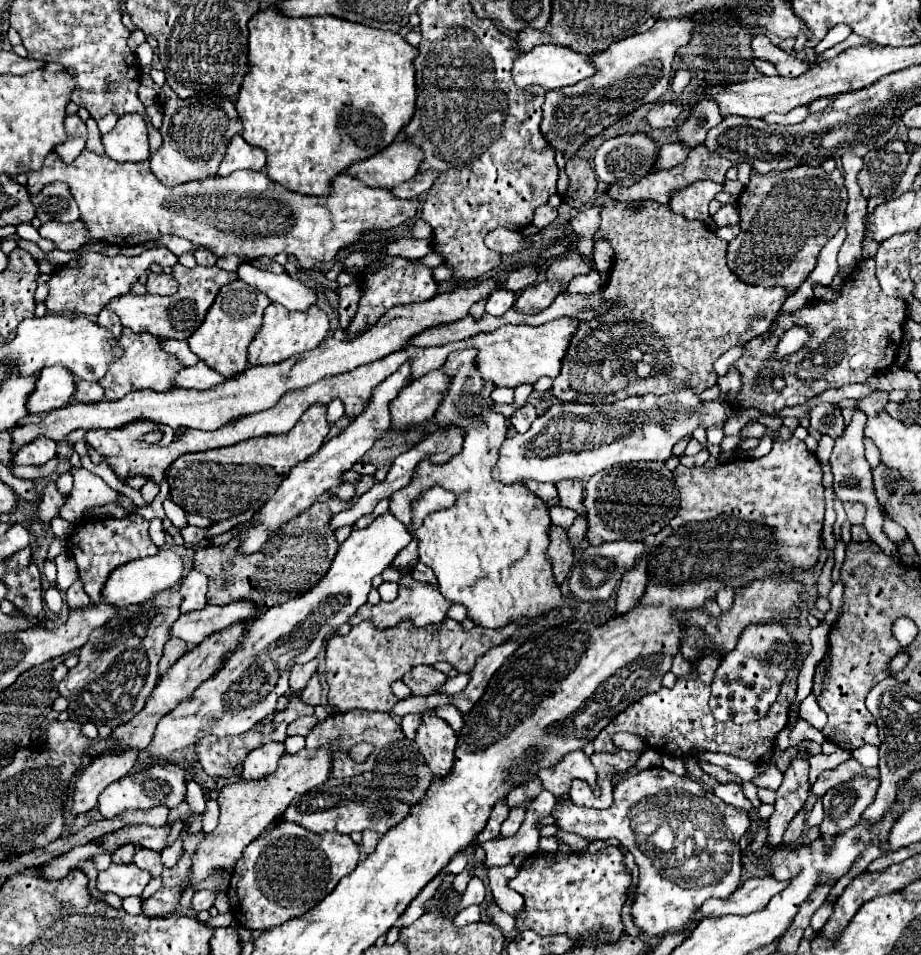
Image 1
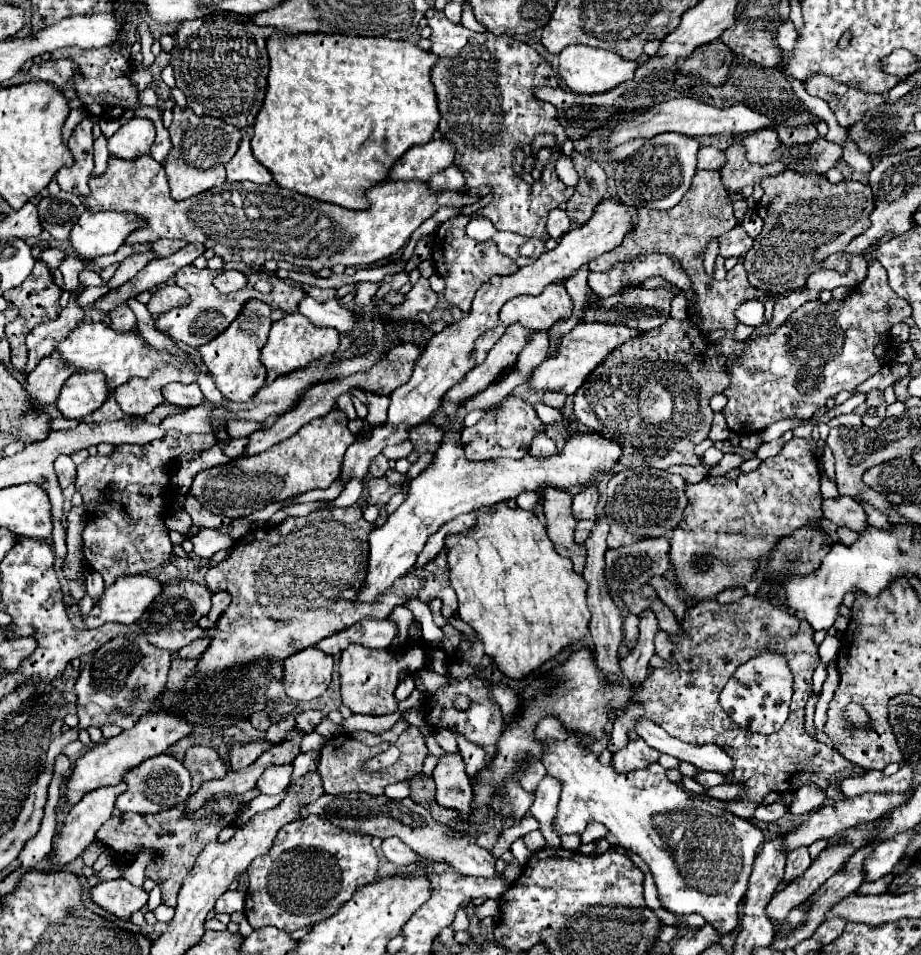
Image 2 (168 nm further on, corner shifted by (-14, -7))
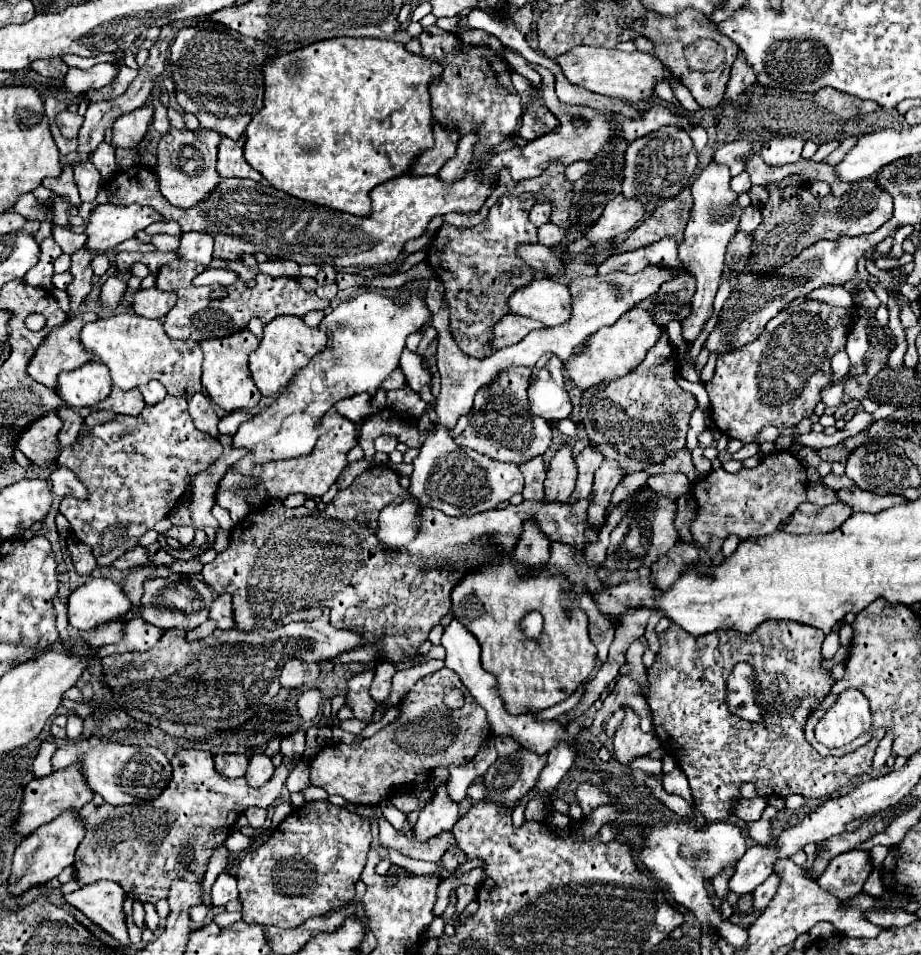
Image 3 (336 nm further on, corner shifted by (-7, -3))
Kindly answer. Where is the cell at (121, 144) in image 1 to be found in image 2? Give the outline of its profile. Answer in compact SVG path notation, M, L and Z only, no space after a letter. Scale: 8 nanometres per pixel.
M132 117L110 139L108 149L120 159L136 159L148 155L154 143L154 123L144 117Z

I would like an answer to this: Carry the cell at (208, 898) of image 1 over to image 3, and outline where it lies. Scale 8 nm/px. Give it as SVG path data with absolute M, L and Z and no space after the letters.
M221 873L211 887L211 905L225 905L231 899L237 899L237 879L233 875Z

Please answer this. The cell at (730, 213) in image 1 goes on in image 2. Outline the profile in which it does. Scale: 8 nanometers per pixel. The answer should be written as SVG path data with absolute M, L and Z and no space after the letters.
M734 227L728 233L720 235L718 239L720 239L720 255L722 257L738 257L738 259L742 259L754 243L752 237L748 237L742 227Z

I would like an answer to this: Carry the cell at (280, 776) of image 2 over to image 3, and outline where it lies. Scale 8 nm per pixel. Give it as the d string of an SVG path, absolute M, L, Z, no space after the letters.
M255 753L249 761L245 779L251 787L261 787L273 777L273 771L275 771L275 765L271 763L271 759L265 753Z

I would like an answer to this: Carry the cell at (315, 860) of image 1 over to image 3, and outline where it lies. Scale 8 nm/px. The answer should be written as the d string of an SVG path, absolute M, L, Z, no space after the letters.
M329 801L305 803L303 807L295 807L291 815L297 815L297 831L277 829L265 845L249 851L239 863L237 881L239 881L239 901L243 905L241 913L245 923L291 929L311 917L327 913L337 905L349 903L355 897L355 885L361 879L371 843L369 819L357 813L349 813L345 807L337 807Z

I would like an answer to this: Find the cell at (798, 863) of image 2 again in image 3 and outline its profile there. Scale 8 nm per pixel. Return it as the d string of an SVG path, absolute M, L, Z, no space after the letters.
M773 873L767 881L763 881L763 883L753 891L753 895L755 895L753 907L755 907L755 909L765 909L767 903L771 901L771 897L775 895L777 887L779 887L779 873Z

